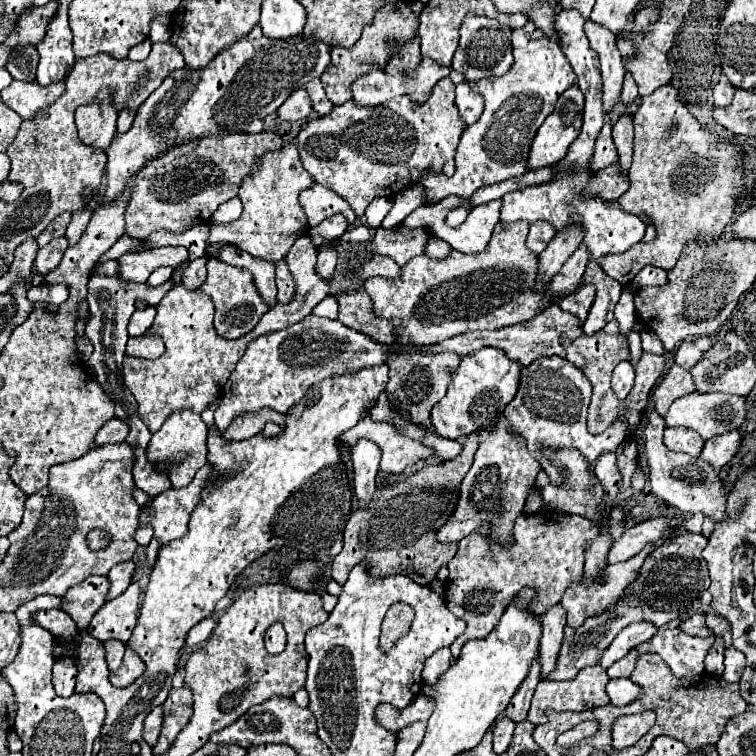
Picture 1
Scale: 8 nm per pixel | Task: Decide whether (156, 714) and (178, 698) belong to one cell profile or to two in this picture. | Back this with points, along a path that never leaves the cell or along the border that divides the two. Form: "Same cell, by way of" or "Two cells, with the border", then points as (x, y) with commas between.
Two cells, with the border (152, 747), (156, 745), (156, 742), (158, 741), (163, 726), (163, 705)

